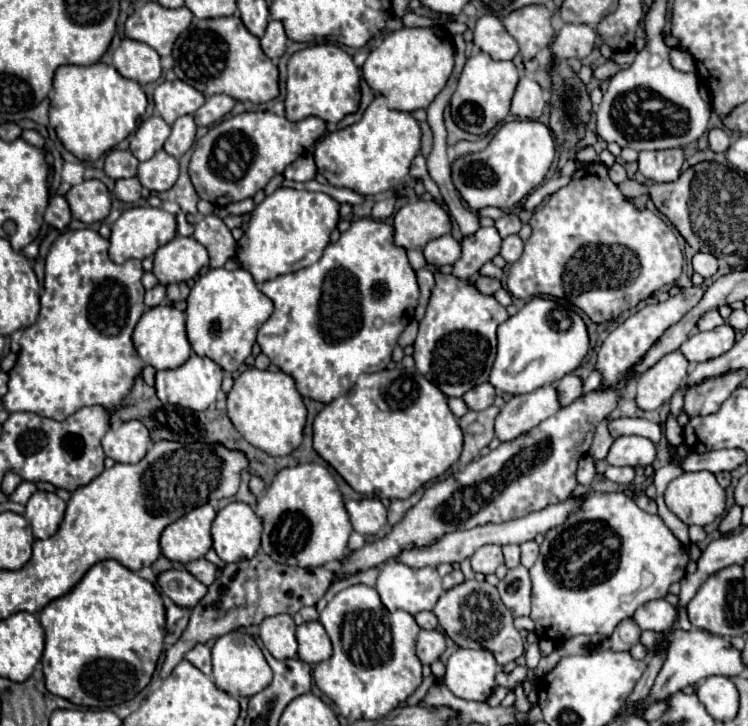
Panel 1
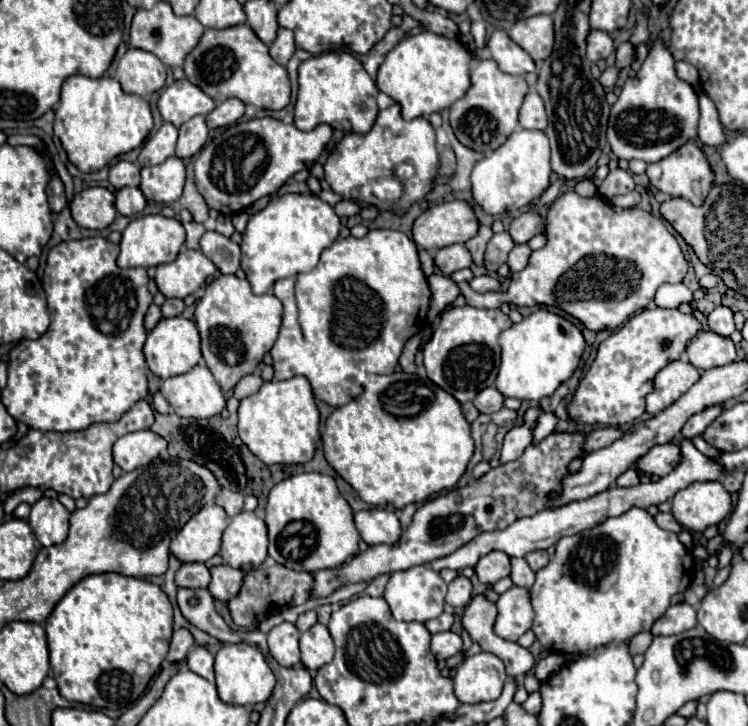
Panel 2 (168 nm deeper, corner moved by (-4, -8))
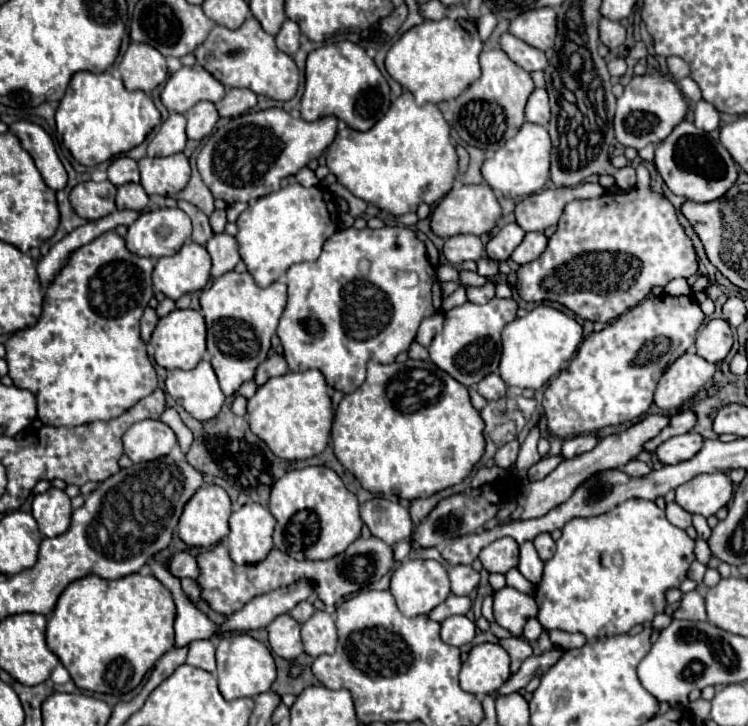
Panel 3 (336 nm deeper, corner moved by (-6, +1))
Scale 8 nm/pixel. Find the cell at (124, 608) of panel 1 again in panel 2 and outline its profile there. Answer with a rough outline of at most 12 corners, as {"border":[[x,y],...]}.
{"border":[[80,580],[44,630],[60,696],[128,708],[160,670],[172,604]]}

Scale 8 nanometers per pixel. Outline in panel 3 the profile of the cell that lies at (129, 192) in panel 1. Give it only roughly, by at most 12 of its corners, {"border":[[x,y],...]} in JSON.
{"border":[[140,183],[118,187],[118,209],[146,209],[148,195]]}

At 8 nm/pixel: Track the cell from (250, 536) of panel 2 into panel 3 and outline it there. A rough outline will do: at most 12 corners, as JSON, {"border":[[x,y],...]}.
{"border":[[246,503],[230,517],[228,551],[236,565],[266,559],[276,519]]}

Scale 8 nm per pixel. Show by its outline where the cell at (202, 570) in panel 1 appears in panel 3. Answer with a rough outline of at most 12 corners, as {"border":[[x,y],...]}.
{"border":[[176,553],[168,565],[178,579],[198,577],[196,559]]}

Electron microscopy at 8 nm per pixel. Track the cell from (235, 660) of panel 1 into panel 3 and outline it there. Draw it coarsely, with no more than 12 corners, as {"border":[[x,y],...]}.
{"border":[[248,633],[216,647],[224,699],[256,697],[276,679],[274,657]]}

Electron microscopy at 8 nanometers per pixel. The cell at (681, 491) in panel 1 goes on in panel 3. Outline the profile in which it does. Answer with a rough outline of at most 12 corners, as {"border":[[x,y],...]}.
{"border":[[726,473],[696,475],[676,489],[688,513],[716,515],[732,499]]}

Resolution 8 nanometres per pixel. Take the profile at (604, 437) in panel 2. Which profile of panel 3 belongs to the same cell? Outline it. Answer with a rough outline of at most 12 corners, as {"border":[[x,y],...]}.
{"border":[[576,435],[562,443],[564,459],[592,451],[598,443],[594,435]]}

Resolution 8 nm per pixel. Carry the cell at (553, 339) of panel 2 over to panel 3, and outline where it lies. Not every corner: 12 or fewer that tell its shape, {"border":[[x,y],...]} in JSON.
{"border":[[538,305],[504,327],[500,377],[540,389],[574,357],[582,327]]}

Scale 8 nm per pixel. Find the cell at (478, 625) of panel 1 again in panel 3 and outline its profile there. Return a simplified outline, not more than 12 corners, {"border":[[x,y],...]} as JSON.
{"border":[[518,637],[504,639],[500,645],[512,659],[512,675],[522,661],[532,655],[532,647]]}

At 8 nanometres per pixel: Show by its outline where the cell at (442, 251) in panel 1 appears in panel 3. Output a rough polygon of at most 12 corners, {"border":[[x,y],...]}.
{"border":[[476,235],[446,239],[442,253],[452,265],[484,255]]}

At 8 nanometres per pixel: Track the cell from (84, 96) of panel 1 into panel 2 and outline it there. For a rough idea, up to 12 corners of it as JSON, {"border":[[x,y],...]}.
{"border":[[110,76],[62,84],[54,134],[82,172],[138,148],[142,96]]}

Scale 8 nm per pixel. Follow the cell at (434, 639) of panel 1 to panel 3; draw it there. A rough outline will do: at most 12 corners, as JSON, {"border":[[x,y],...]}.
{"border":[[466,615],[442,621],[442,641],[462,647],[476,637],[476,623]]}

